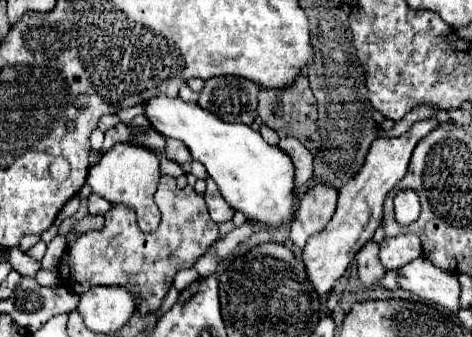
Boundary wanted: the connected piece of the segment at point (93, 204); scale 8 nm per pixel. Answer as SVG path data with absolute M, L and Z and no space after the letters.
M94 193L88 197L88 211L90 211L90 215L104 215L110 207L112 207L111 203L106 203L106 199L102 199L102 197L94 195Z

